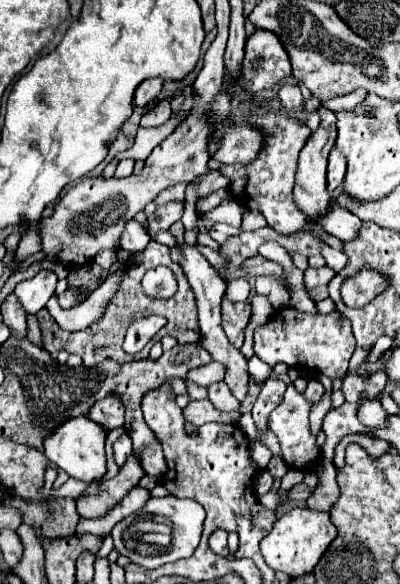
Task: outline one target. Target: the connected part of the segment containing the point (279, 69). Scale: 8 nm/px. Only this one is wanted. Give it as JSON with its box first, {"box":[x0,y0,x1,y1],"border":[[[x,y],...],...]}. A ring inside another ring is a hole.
{"box":[237,29,291,95],"border":[[[257,29],[247,39],[247,45],[245,45],[245,57],[243,57],[241,73],[237,77],[241,87],[247,93],[255,95],[255,93],[261,93],[261,91],[271,91],[275,85],[281,85],[289,75],[291,75],[291,63],[289,63],[289,57],[287,57],[281,41],[277,39],[277,35],[273,35],[271,31]]]}

